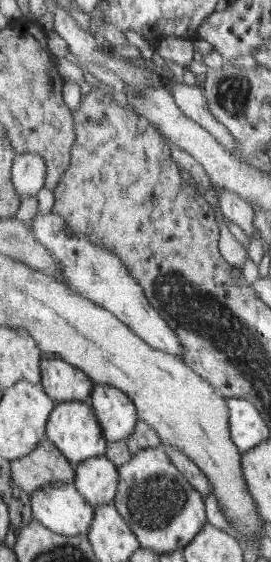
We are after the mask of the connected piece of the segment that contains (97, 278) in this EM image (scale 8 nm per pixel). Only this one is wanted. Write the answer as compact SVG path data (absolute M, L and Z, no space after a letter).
M55 211L37 212L31 221L31 226L39 242L49 248L53 256L61 262L61 268L64 269L64 275L66 275L64 283L67 283L73 292L111 310L111 313L130 326L135 333L139 334L139 337L155 349L184 357L185 348L179 340L178 333L171 328L158 309L151 305L142 285L139 285L139 281L130 275L127 265L118 254L107 249L105 245L97 245L89 237L71 233L67 221Z

